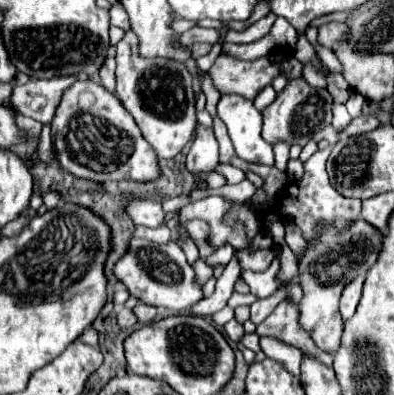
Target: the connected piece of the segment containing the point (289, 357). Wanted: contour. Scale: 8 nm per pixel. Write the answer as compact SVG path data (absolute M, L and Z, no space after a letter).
M260 337L260 347L266 353L268 359L284 365L288 371L292 371L296 377L300 377L300 363L302 363L302 353L282 341L270 339L270 337Z

